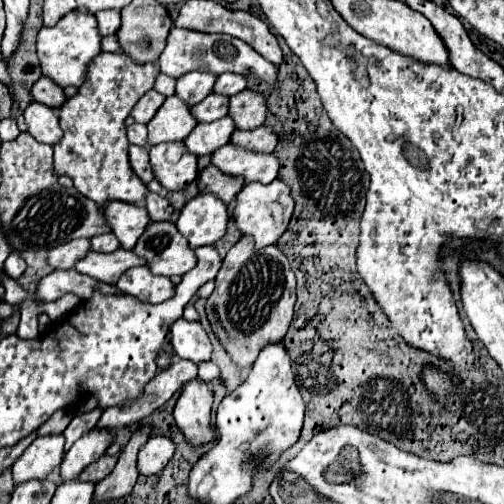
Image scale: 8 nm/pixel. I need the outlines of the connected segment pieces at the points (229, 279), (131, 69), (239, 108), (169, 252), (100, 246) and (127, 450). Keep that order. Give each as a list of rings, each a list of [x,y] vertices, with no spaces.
[[[243,235],[229,249],[223,267],[215,277],[215,291],[207,299],[205,307],[213,333],[241,369],[251,367],[265,345],[283,341],[297,299],[295,273],[283,251],[277,249],[277,245],[257,251],[253,243],[251,237]]]
[[[101,53],[95,57],[95,61],[89,63],[87,81],[83,87],[79,87],[79,93],[65,101],[63,107],[59,107],[59,119],[63,129],[63,139],[53,147],[55,149],[55,173],[57,175],[69,175],[75,183],[75,189],[93,199],[97,205],[105,205],[109,201],[127,201],[133,205],[143,205],[143,199],[147,197],[149,189],[143,185],[143,181],[133,173],[129,165],[129,141],[127,141],[127,125],[125,119],[129,117],[135,103],[145,95],[149,89],[153,89],[155,79],[159,75],[159,69],[155,63],[135,63],[127,53]]]
[[[245,89],[231,97],[229,117],[235,121],[237,129],[255,129],[263,125],[267,115],[267,99],[259,91]]]
[[[151,223],[133,251],[147,259],[147,267],[155,275],[181,277],[197,265],[195,251],[189,247],[187,239],[177,231],[175,223]]]
[[[113,233],[97,235],[97,237],[91,239],[91,249],[93,251],[101,251],[101,253],[111,253],[111,251],[119,249],[119,239]]]
[[[141,425],[141,429],[133,433],[129,443],[123,447],[119,461],[117,461],[115,469],[111,471],[111,475],[107,475],[103,481],[97,483],[95,501],[105,501],[107,495],[109,495],[109,501],[113,501],[113,499],[121,499],[131,493],[131,489],[139,477],[137,453],[147,443],[149,435],[151,435],[151,425]]]

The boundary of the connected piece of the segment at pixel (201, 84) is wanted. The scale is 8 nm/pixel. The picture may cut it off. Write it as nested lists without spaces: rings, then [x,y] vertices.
[[[191,71],[177,81],[177,95],[187,103],[187,105],[197,105],[203,101],[209,93],[211,87],[215,85],[215,75],[203,73],[203,71]]]

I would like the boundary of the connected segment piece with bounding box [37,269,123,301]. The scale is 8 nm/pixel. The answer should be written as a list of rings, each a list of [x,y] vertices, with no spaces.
[[[75,269],[49,273],[45,279],[41,279],[41,283],[37,287],[37,295],[45,301],[55,301],[55,299],[63,297],[65,293],[73,293],[79,297],[79,301],[83,301],[83,299],[87,299],[87,295],[91,295],[91,291],[95,291],[95,287],[99,287],[99,291],[105,291],[105,295],[111,295],[111,293],[123,295],[117,289],[117,285],[99,283],[97,279],[81,275]]]

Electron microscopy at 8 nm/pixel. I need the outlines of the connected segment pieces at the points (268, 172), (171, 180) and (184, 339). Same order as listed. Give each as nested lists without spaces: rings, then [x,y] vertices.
[[[231,143],[217,149],[211,163],[229,175],[241,175],[245,183],[271,183],[279,173],[279,159],[273,153],[255,153]]]
[[[183,141],[153,145],[151,165],[157,181],[167,191],[181,191],[197,177],[197,157],[191,155]]]
[[[177,319],[171,325],[171,345],[181,359],[191,359],[197,365],[211,361],[213,347],[201,323]]]

